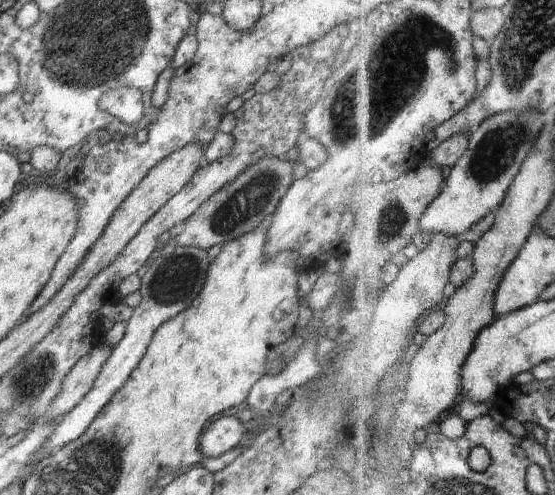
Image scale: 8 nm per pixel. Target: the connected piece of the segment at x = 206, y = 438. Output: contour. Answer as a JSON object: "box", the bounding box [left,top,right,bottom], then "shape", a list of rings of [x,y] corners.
{"box":[198,417,246,457],"shape":[[[219,417],[211,421],[200,436],[198,445],[203,457],[219,455],[239,447],[245,438],[246,425],[237,417]]]}

